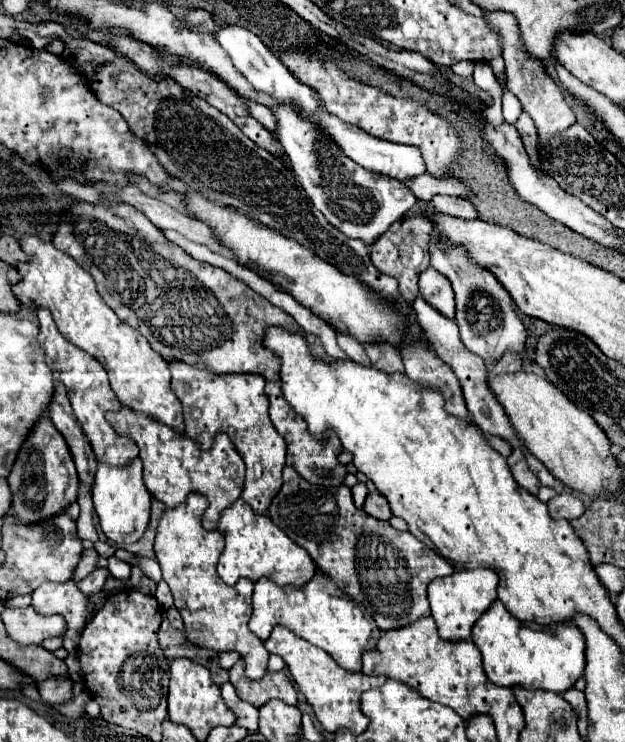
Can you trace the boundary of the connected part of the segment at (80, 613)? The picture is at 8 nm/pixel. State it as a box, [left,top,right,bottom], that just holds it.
[32,580,88,652]

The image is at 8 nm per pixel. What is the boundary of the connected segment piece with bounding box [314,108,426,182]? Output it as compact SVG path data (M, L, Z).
M320 108L314 116L316 122L320 122L320 126L332 136L332 140L336 140L336 144L344 150L346 156L350 156L356 164L388 174L400 182L406 182L408 178L416 178L420 174L424 174L424 156L420 154L420 148L416 146L408 146L408 144L396 144L396 142L384 142L380 138L372 138L370 134L364 134L364 130L356 128L356 126L348 126L344 122L340 122L336 116L328 114L324 108Z

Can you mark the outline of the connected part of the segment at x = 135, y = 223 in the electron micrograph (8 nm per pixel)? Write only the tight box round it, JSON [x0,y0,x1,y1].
[52,200,346,484]

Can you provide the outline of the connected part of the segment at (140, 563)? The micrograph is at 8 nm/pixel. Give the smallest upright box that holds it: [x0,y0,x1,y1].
[130,554,162,582]

